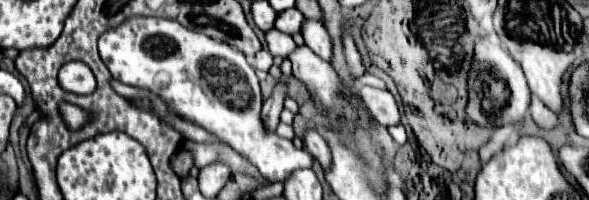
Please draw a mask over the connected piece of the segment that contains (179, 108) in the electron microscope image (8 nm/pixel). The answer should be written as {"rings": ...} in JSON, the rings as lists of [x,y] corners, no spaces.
{"rings":[[[131,17],[123,25],[107,31],[99,39],[99,53],[107,69],[111,71],[113,79],[155,91],[157,97],[167,101],[175,113],[189,119],[191,123],[205,127],[219,139],[223,139],[231,149],[235,149],[239,155],[243,155],[247,161],[251,161],[259,173],[267,181],[285,181],[293,171],[297,169],[311,169],[313,157],[305,149],[297,149],[293,141],[275,137],[275,133],[267,133],[263,129],[263,123],[259,121],[259,109],[261,109],[261,91],[259,91],[259,79],[255,71],[245,61],[245,55],[237,51],[235,47],[227,43],[217,43],[215,39],[185,29],[179,21],[173,19],[157,19],[157,17]]]}

